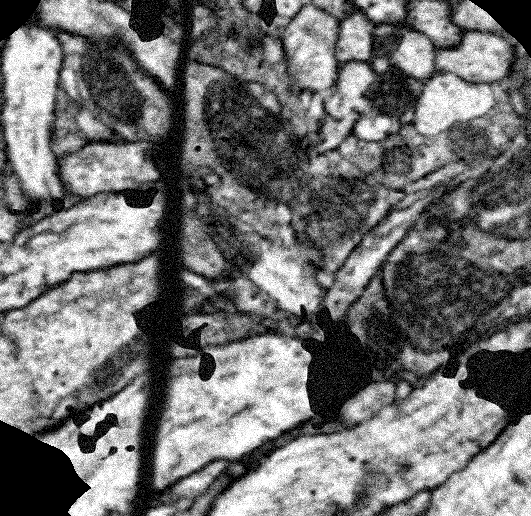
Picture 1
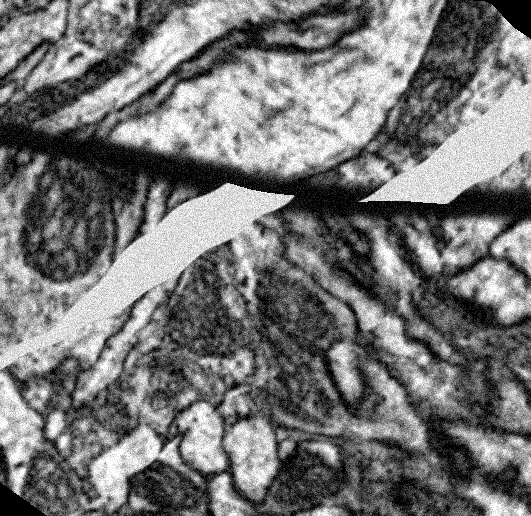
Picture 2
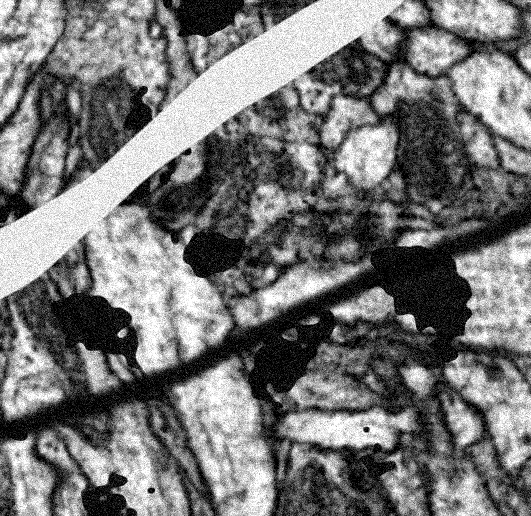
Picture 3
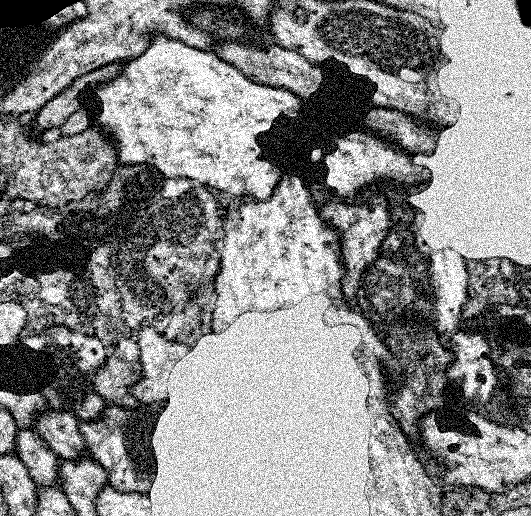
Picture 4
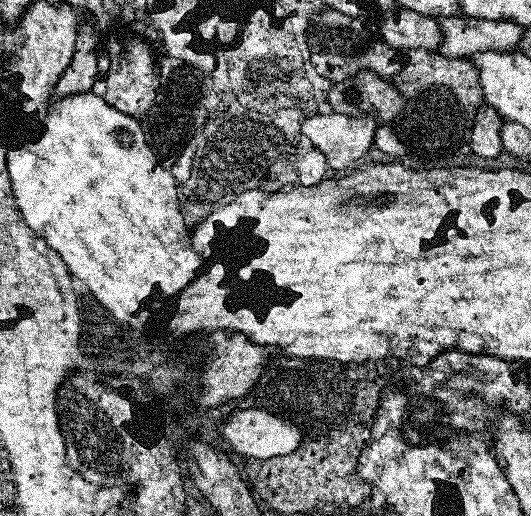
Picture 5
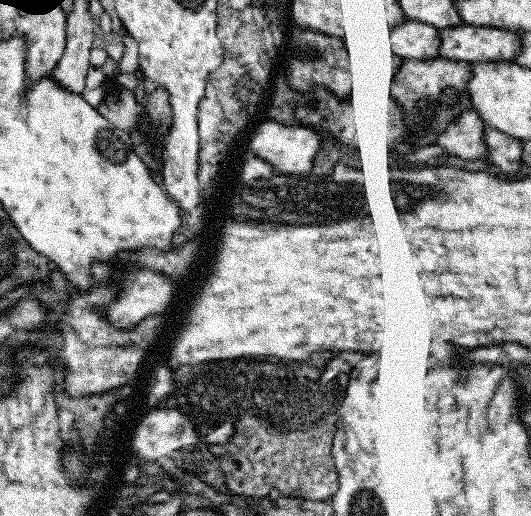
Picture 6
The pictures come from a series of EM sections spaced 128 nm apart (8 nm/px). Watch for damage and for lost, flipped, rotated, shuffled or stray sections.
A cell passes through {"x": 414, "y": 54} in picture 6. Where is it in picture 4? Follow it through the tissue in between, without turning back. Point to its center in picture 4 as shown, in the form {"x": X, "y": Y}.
{"x": 61, "y": 429}

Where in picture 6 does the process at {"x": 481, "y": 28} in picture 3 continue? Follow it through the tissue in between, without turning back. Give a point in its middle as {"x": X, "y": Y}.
{"x": 519, "y": 10}

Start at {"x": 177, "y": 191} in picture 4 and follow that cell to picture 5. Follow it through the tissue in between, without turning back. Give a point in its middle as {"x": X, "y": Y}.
{"x": 182, "y": 170}

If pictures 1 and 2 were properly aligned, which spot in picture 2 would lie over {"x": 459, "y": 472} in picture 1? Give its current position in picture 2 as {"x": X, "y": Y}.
{"x": 2, "y": 102}

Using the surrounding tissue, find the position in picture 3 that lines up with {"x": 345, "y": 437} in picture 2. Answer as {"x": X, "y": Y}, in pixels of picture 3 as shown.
{"x": 437, "y": 216}

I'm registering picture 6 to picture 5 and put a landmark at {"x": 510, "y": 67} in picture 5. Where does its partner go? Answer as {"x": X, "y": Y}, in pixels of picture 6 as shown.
{"x": 488, "y": 67}

